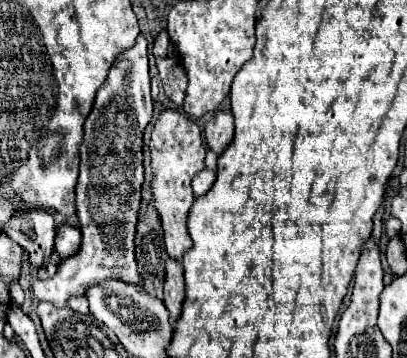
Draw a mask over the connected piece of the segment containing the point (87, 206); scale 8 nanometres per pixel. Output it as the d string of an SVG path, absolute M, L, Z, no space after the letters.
M140 33L136 45L126 49L112 63L106 81L96 91L96 101L84 123L84 141L80 145L80 177L76 183L76 215L82 243L76 255L58 263L52 279L32 283L38 301L66 305L70 295L84 295L90 283L114 277L140 287L134 263L134 227L140 207L140 189L144 181L142 133L152 119L148 41Z

